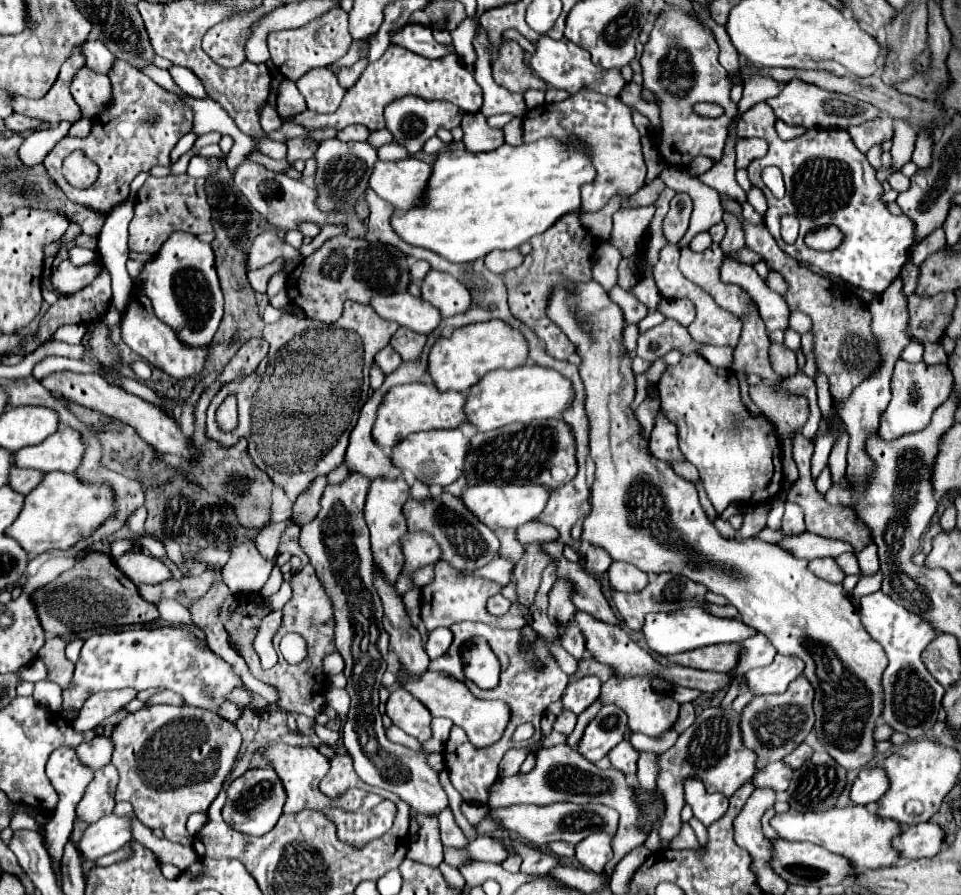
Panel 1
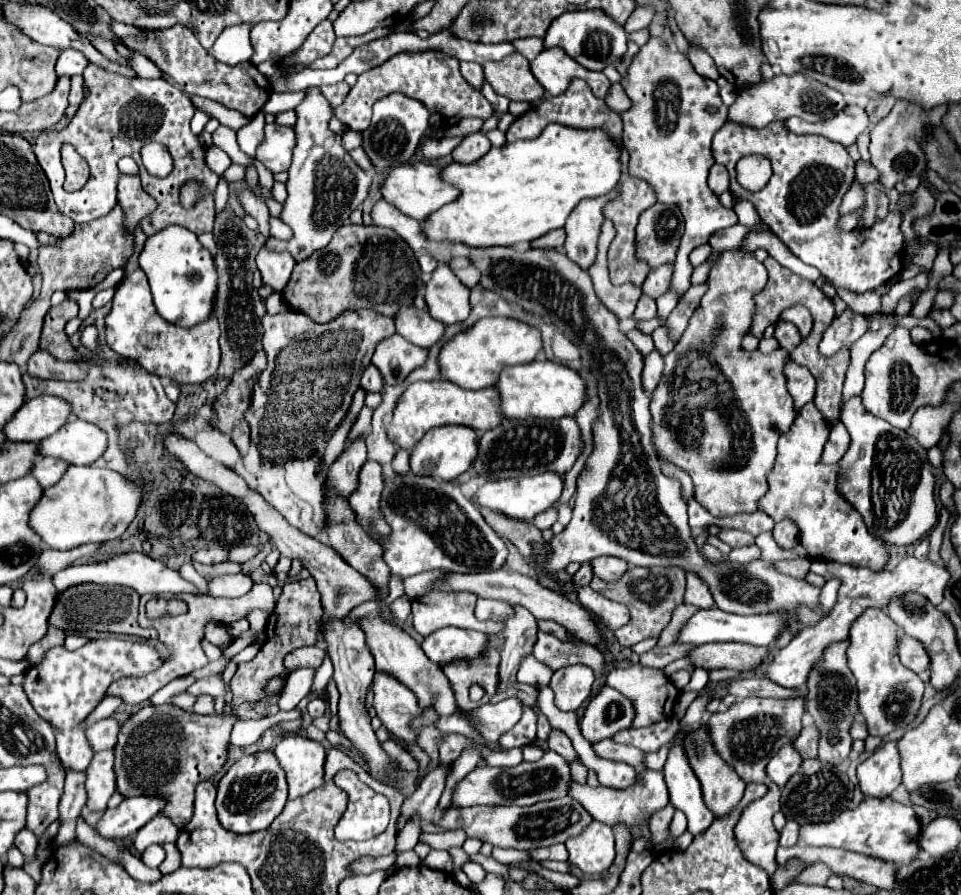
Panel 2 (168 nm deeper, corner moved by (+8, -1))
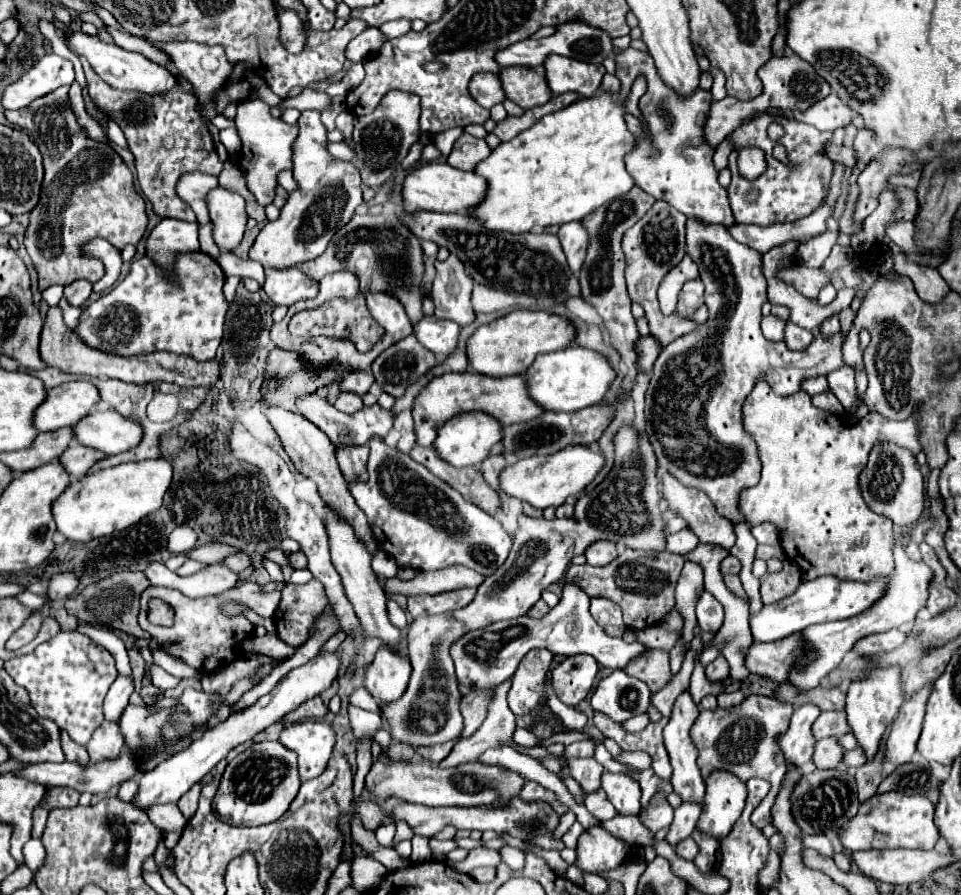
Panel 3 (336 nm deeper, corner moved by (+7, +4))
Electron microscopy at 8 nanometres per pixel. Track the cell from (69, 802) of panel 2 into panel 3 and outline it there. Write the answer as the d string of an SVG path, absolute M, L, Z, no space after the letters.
M64 731L60 733L60 739L62 739L62 751L66 755L66 761L82 761L82 765L90 765L88 753L82 745L76 745L74 741L70 741L70 737Z

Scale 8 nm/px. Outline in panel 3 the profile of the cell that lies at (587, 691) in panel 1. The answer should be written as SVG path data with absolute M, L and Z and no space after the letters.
M572 655L560 663L554 673L554 691L564 705L576 707L592 689L598 673L598 663L590 655Z

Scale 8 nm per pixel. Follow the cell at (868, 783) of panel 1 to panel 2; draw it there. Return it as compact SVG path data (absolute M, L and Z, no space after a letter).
M895 740L883 742L873 756L869 756L863 764L857 768L857 778L861 792L865 796L875 796L875 798L885 798L889 796L903 778L901 772L901 756Z

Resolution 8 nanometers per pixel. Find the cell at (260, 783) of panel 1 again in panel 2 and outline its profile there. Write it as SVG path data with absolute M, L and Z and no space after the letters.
M257 752L237 760L217 784L217 814L223 828L245 834L271 826L287 802L287 778L273 752Z

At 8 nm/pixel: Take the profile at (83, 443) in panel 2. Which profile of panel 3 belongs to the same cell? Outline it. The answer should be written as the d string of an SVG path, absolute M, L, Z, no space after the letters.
M92 411L74 427L74 441L116 455L134 447L142 437L142 427L116 411Z

